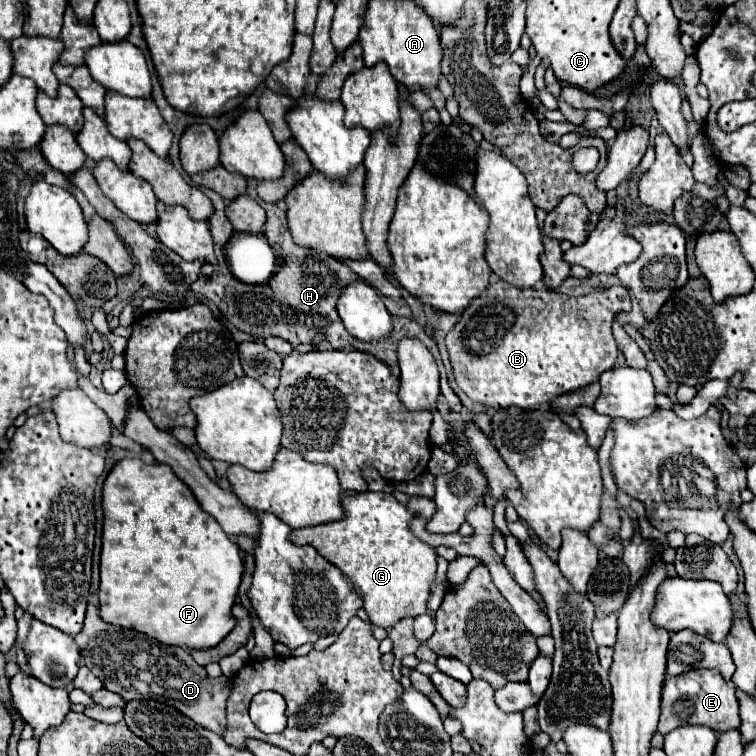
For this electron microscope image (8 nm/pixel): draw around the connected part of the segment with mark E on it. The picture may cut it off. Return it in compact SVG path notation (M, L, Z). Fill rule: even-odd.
M692 669L678 677L666 677L662 687L662 713L658 731L668 735L670 731L684 725L708 725L718 733L738 729L738 699L734 695L734 687L730 687L716 669Z

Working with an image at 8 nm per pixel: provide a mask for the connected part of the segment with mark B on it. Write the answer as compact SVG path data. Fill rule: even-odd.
M506 281L488 285L486 291L462 311L460 321L446 335L454 379L470 399L494 409L510 405L518 405L520 409L538 409L558 395L598 381L604 371L616 367L618 347L612 335L612 319L622 309L630 309L628 289L624 295L622 287L568 297L546 289L518 289Z

